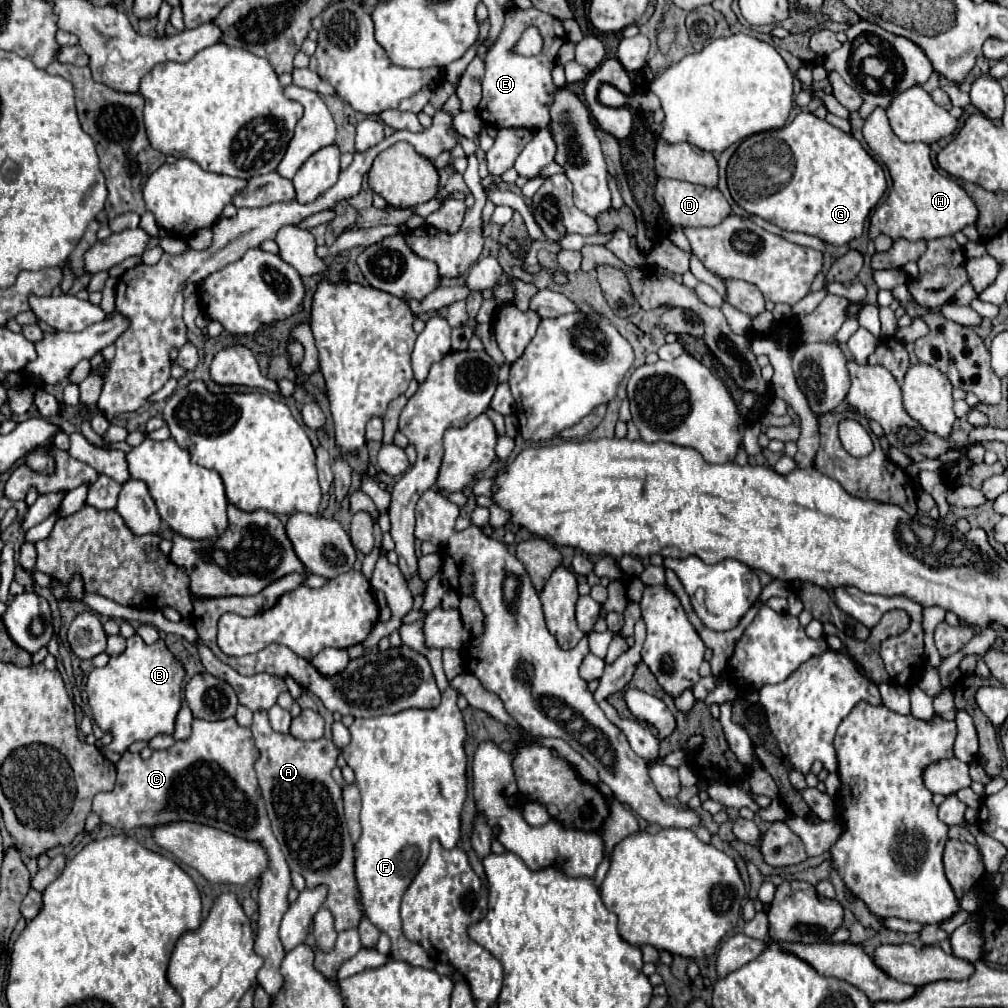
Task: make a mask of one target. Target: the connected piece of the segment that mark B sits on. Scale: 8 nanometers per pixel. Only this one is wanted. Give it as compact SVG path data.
M139 635L127 639L127 649L119 657L111 657L101 669L93 669L87 681L87 699L95 725L113 735L113 741L101 752L114 764L135 741L149 741L155 735L171 735L175 717L181 709L181 683L185 677L183 665L171 655L163 639L145 645Z

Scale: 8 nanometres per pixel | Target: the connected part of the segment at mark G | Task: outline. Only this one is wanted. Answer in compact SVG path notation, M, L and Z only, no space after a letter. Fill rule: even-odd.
M801 111L789 125L745 139L729 159L727 183L731 197L747 213L767 219L783 231L801 231L831 245L845 245L851 239L861 237L869 211L877 205L887 189L883 169L881 173L877 171L879 165L875 159L853 135L839 131L809 111Z

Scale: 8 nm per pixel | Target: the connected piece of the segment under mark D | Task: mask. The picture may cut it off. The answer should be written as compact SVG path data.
M659 178L654 196L659 206L663 206L664 218L671 225L679 225L679 227L715 227L731 213L731 207L719 189L701 187L687 181Z

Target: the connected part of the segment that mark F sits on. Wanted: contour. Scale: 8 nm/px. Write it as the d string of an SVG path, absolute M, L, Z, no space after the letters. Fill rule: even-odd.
M449 685L443 691L441 705L435 709L405 709L393 715L379 715L373 719L355 719L349 727L351 743L343 747L343 757L347 765L355 771L355 783L361 791L363 809L361 809L361 839L355 845L355 877L361 891L361 903L365 915L371 923L389 935L391 939L391 957L403 959L415 967L433 969L435 961L423 951L421 945L415 945L403 937L399 903L425 863L429 855L429 845L433 839L439 839L445 849L453 849L461 835L461 809L467 799L467 755L465 755L465 723L457 707L457 691Z

